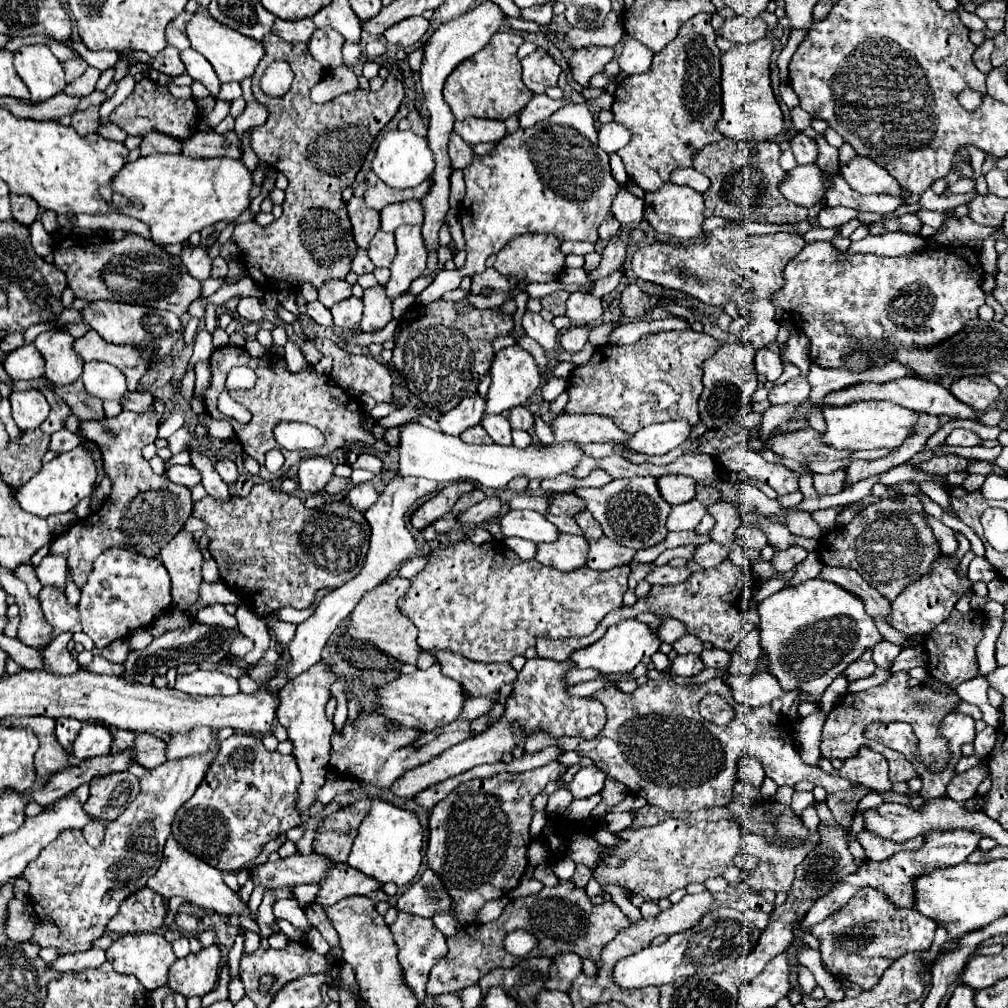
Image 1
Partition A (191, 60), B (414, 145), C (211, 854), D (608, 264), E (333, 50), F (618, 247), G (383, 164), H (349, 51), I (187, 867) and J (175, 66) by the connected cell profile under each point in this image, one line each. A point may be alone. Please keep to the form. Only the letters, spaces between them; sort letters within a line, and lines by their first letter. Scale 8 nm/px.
A
B G
C
D F
E
H
I
J

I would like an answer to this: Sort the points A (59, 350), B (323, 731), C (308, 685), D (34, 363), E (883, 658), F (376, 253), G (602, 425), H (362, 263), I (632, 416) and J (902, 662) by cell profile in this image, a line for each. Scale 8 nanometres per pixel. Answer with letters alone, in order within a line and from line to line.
A
B C
D
E
F
G
H
I
J

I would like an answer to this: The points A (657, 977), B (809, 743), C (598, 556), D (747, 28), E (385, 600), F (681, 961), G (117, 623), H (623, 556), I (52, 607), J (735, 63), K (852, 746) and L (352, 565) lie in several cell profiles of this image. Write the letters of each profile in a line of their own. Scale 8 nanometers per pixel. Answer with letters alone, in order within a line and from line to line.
A F
B
C H
D
E
G
I
J
K
L

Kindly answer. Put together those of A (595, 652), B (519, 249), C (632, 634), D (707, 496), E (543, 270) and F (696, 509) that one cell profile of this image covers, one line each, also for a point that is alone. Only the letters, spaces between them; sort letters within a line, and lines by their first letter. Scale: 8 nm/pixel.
A C
B E
D
F

